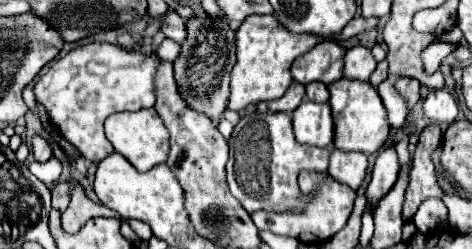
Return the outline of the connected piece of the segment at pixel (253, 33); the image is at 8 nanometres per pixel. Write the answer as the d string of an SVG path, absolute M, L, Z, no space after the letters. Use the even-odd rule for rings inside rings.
M250 16L242 22L242 26L236 32L236 56L238 62L232 70L230 80L230 100L228 110L244 110L250 102L262 102L262 100L274 100L284 96L288 86L292 84L290 66L292 62L306 54L314 44L318 44L324 38L316 36L298 36L288 32L274 16Z

